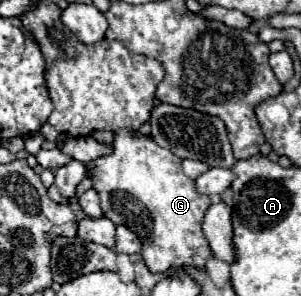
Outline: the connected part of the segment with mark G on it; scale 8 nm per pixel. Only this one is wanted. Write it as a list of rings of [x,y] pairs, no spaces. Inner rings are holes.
[[[119,130],[115,132],[115,140],[111,144],[113,144],[113,154],[97,158],[93,170],[93,188],[101,198],[103,214],[115,224],[123,224],[131,228],[135,236],[139,236],[143,262],[153,274],[171,272],[175,268],[185,268],[185,266],[205,270],[205,264],[213,256],[213,252],[203,236],[201,222],[205,210],[211,206],[211,198],[199,194],[195,182],[183,174],[181,158],[177,158],[171,150],[155,144],[149,136],[137,138],[129,130]]]

